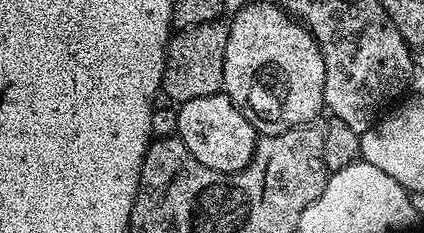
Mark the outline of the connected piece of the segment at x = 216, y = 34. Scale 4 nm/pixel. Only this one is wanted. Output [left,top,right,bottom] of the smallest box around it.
[161,20,228,104]

